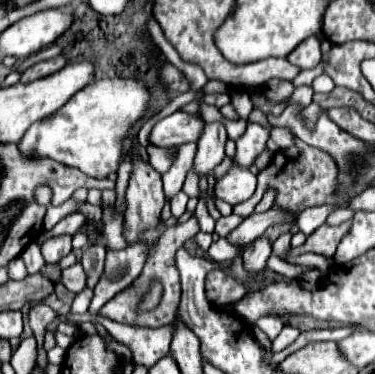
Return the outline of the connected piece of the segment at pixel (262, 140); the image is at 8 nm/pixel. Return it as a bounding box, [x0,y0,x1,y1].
[236,123,268,167]

